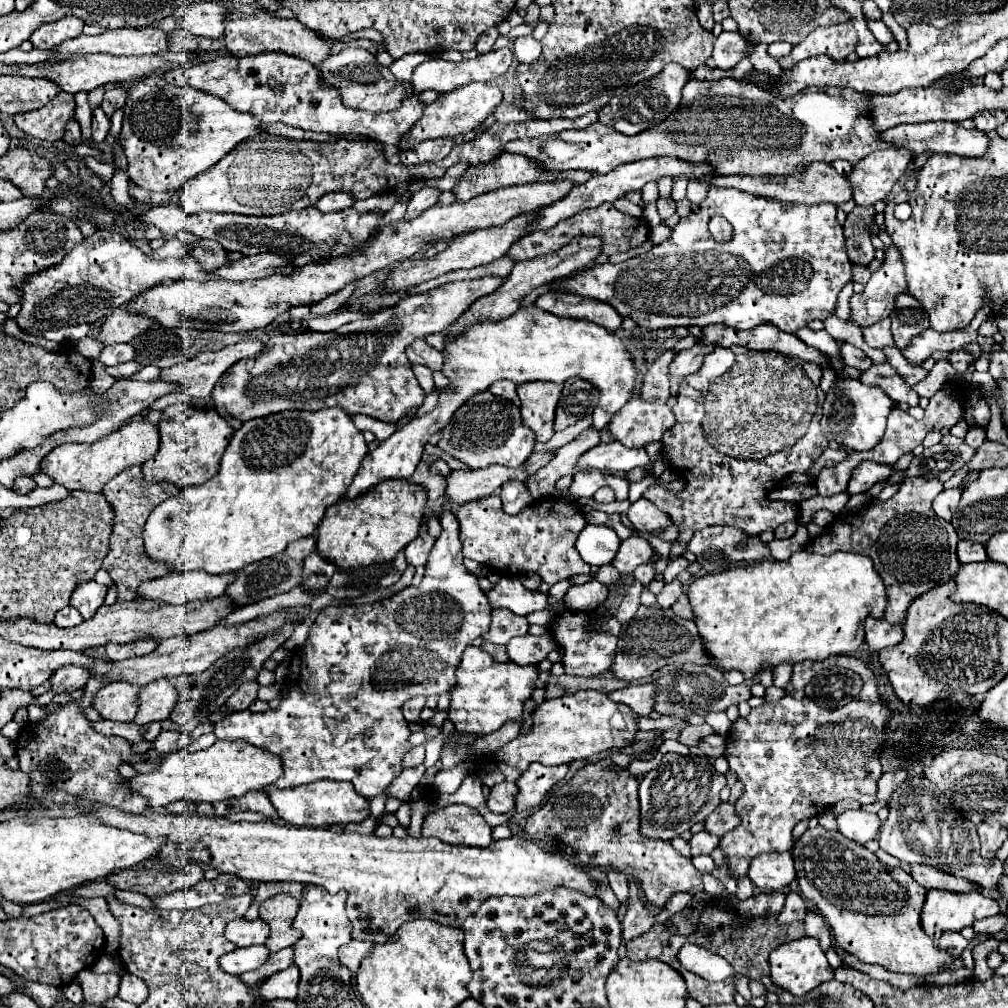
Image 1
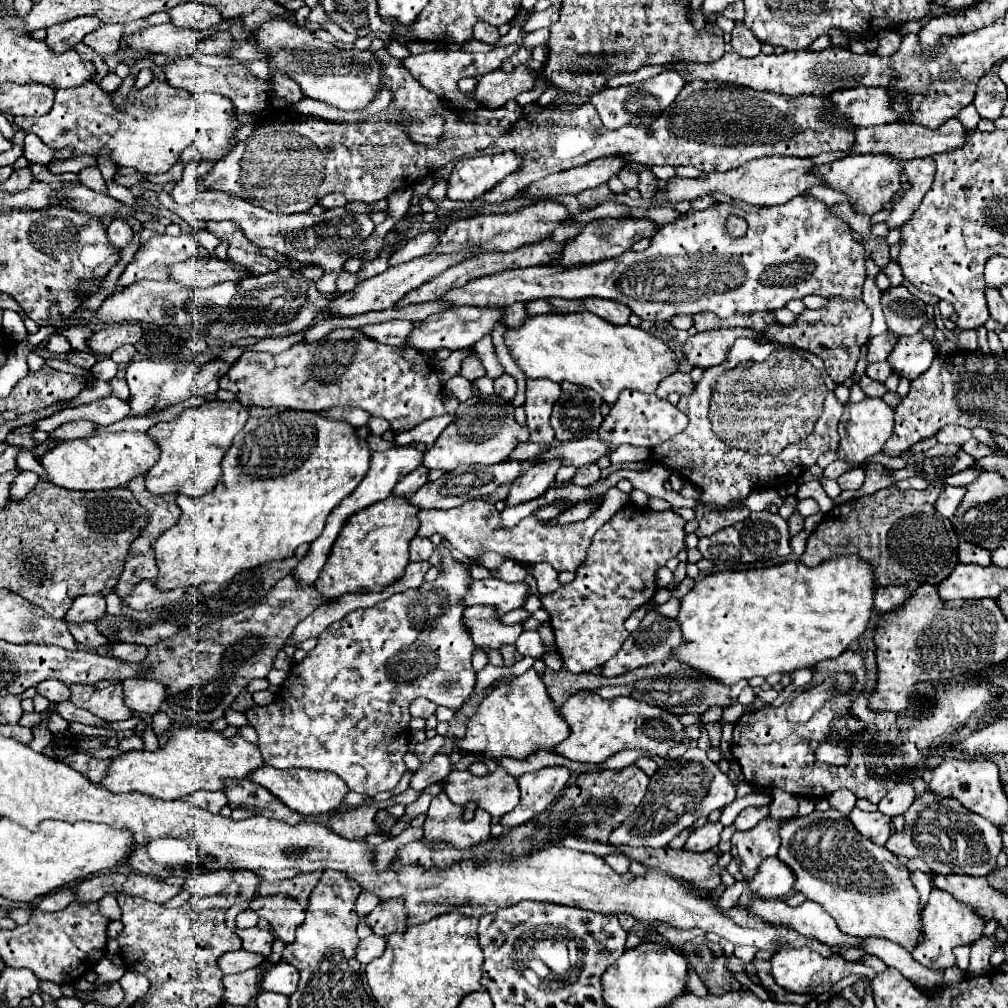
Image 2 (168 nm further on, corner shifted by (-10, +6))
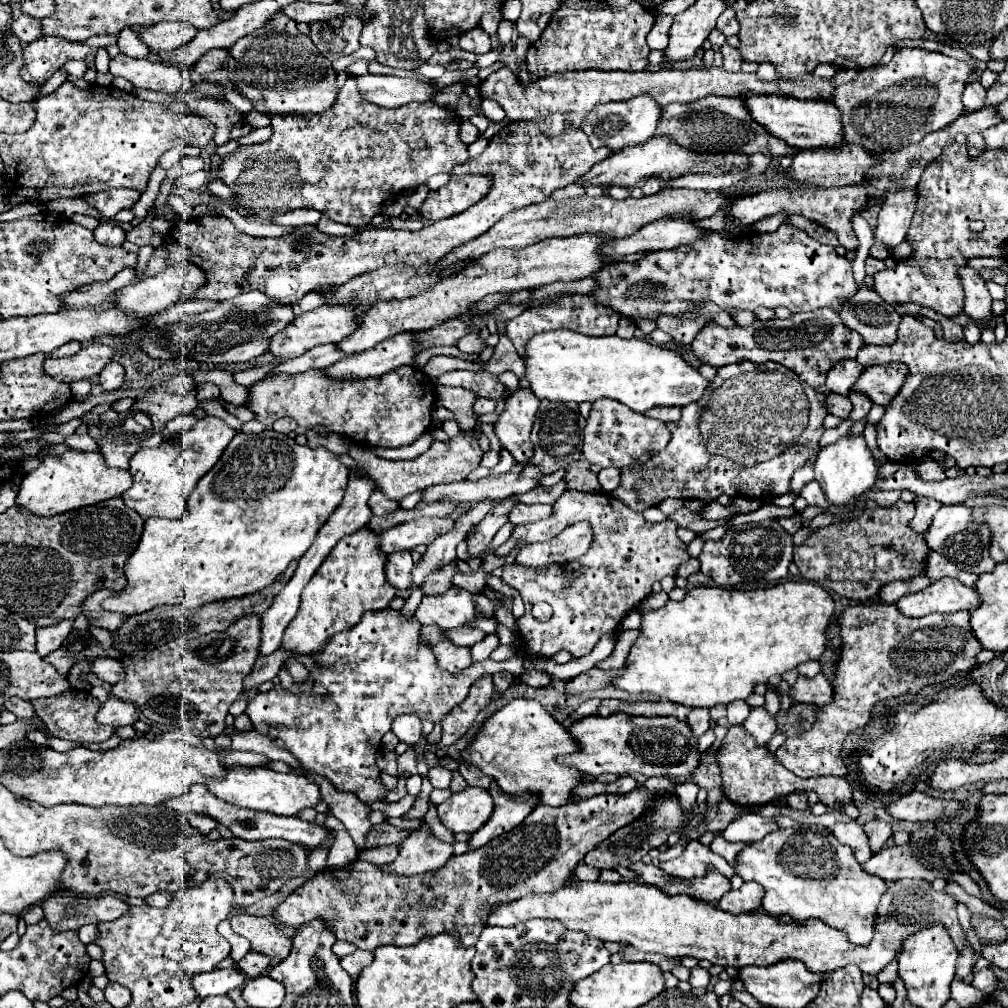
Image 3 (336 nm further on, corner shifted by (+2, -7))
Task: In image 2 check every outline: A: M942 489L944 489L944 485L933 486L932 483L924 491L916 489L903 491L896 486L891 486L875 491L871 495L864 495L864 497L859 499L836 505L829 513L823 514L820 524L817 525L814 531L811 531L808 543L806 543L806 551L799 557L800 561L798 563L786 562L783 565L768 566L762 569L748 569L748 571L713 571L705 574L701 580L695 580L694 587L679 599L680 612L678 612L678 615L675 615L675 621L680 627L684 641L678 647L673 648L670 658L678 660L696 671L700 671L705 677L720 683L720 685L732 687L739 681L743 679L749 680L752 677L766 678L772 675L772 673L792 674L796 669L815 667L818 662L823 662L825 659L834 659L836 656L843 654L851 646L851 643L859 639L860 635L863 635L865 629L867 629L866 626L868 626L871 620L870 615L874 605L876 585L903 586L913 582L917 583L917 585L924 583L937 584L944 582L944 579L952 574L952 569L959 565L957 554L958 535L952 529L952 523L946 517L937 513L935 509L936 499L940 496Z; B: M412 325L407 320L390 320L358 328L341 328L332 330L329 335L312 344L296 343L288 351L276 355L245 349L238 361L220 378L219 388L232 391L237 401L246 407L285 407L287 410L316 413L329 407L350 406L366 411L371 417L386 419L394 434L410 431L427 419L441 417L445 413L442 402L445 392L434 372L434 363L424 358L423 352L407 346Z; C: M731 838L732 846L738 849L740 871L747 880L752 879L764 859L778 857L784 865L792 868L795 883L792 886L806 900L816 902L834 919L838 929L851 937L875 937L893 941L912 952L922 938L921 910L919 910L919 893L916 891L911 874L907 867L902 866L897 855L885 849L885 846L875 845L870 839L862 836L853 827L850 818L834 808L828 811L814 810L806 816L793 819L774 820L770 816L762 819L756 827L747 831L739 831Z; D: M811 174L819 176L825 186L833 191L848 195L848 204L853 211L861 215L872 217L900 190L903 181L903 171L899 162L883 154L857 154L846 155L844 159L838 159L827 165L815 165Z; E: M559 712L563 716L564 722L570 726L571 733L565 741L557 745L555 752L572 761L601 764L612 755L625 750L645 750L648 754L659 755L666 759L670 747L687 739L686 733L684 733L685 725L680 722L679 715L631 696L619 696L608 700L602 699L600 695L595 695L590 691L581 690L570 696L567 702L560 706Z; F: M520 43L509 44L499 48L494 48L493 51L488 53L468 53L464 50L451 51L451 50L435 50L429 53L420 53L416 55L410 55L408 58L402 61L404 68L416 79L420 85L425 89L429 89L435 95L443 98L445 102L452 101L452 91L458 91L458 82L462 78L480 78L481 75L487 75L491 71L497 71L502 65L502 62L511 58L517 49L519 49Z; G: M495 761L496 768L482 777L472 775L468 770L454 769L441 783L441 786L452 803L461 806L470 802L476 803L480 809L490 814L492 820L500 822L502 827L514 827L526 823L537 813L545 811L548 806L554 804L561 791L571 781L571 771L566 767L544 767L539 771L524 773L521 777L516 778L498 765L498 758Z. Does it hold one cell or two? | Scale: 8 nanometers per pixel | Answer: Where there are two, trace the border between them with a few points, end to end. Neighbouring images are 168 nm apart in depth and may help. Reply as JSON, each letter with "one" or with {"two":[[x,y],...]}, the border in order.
{"A":{"two":[[799,562],[816,566],[831,558],[854,554],[871,567],[876,584]]},"B":{"two":[[356,328],[365,336],[378,342],[400,347],[407,346]]},"C":{"two":[[783,820],[779,824],[778,829],[780,844],[777,849],[777,856]]},"D":"one","E":"one","F":"one","G":{"two":[[517,778],[517,786],[520,789],[517,804],[510,811],[496,819]]}}

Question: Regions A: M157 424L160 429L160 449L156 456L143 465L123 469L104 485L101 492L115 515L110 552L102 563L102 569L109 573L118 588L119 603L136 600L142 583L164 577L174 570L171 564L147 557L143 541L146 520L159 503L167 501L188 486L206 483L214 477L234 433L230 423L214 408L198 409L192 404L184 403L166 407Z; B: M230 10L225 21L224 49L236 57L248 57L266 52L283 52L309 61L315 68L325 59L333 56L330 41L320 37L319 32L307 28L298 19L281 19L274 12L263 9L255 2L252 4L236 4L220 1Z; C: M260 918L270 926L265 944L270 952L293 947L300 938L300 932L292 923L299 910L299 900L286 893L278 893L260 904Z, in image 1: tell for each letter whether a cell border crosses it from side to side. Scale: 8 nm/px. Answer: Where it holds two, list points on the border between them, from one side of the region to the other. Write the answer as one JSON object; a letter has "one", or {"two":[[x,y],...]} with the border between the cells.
{"A":{"two":[[142,465],[141,470],[147,480],[167,480],[173,482],[180,489]]},"B":"one","C":"one"}

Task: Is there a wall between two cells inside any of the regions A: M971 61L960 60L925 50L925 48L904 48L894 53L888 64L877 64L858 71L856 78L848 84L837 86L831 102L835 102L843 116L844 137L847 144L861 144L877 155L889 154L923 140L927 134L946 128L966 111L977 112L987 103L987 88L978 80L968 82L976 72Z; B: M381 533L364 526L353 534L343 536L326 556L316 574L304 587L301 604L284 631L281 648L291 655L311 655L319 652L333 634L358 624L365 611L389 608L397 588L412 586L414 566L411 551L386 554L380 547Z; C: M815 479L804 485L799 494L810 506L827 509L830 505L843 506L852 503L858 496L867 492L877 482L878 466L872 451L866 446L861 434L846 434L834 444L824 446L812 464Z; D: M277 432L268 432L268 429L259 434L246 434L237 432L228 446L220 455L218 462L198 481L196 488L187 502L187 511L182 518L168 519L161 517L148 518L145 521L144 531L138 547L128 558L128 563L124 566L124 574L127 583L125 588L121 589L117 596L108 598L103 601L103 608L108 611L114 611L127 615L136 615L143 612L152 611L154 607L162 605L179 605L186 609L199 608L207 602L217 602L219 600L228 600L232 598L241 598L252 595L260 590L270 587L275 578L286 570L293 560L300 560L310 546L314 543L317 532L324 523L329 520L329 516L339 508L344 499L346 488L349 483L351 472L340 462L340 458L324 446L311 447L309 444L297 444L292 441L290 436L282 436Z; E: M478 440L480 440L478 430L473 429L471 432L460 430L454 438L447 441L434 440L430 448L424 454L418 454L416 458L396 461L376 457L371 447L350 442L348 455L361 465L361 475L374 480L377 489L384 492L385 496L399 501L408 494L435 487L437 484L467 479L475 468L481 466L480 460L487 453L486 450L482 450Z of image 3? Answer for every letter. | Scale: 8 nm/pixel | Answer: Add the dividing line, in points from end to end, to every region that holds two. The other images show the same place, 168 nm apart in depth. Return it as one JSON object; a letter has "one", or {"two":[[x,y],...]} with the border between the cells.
{"A":{"two":[[968,82],[963,89],[961,97],[966,110]]},"B":{"two":[[388,554],[385,562],[385,577],[396,589]]},"C":{"two":[[815,478],[823,491],[830,504]]},"D":"one","E":"one"}

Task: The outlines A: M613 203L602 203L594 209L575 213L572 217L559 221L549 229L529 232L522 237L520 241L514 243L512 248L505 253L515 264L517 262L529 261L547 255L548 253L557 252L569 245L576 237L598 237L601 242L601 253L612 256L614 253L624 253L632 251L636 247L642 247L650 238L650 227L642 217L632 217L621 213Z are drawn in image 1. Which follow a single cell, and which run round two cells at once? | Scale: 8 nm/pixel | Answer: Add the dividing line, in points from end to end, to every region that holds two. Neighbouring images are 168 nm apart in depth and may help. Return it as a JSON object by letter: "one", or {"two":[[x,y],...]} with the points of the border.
{"A":"one"}

